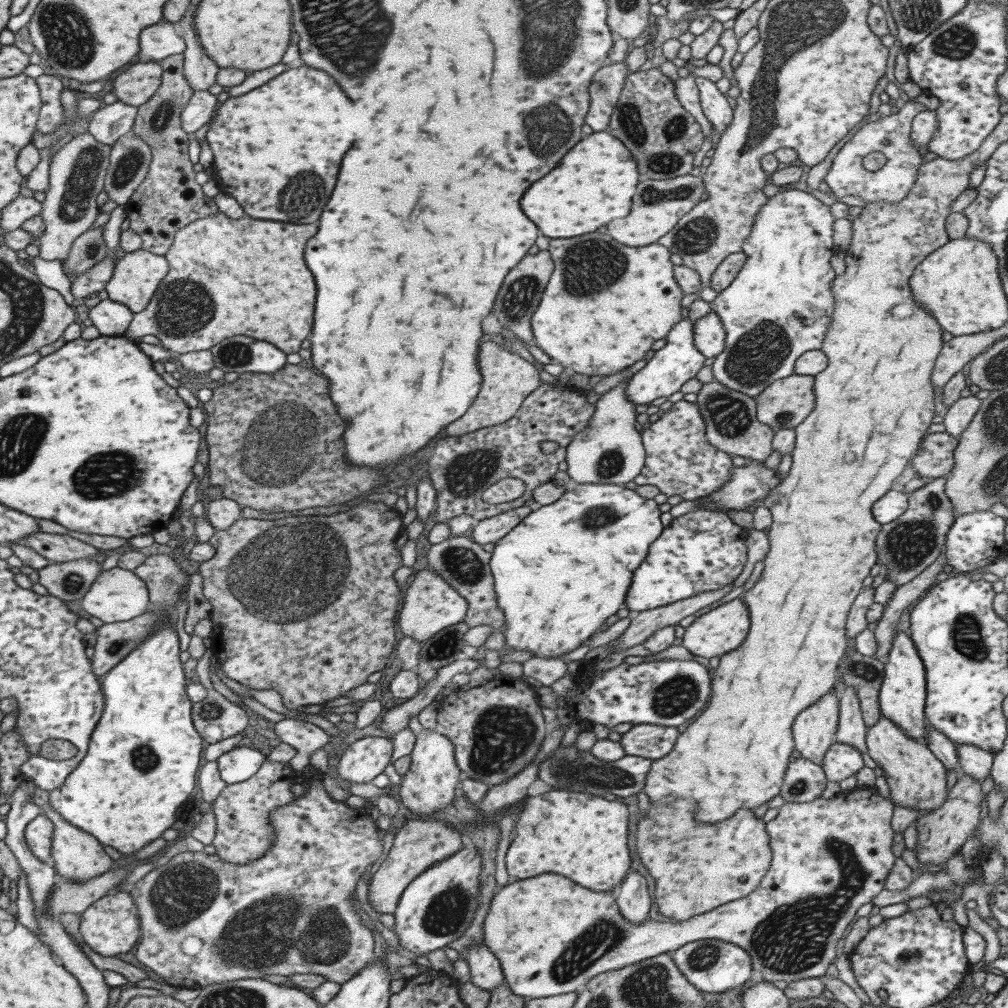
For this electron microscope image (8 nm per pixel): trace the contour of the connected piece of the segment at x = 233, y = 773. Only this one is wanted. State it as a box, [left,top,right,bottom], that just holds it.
[215,746,265,784]

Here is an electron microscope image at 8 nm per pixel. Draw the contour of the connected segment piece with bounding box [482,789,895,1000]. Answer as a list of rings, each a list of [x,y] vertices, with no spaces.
[[[873,789],[871,790],[856,790],[854,794],[848,791],[839,791],[831,798],[821,798],[818,796],[809,802],[784,802],[778,809],[777,815],[769,822],[765,823],[767,836],[769,839],[768,845],[771,849],[770,865],[763,878],[759,881],[758,887],[752,890],[750,894],[743,898],[727,902],[700,915],[692,916],[687,920],[676,923],[667,923],[659,921],[651,921],[646,919],[639,924],[631,924],[625,920],[614,901],[613,890],[606,890],[605,892],[593,892],[587,890],[577,884],[571,884],[571,880],[564,876],[553,874],[551,872],[544,872],[541,876],[533,876],[527,880],[519,880],[513,884],[507,884],[505,888],[501,888],[499,892],[491,897],[489,912],[485,915],[482,926],[482,942],[494,954],[494,957],[499,961],[503,983],[506,984],[509,991],[519,997],[527,999],[543,999],[548,996],[555,996],[559,994],[567,994],[576,992],[582,988],[593,977],[603,974],[603,972],[610,972],[615,969],[620,969],[625,965],[630,965],[639,962],[643,959],[657,956],[667,952],[672,952],[679,948],[682,944],[690,943],[694,940],[715,939],[722,940],[726,943],[734,944],[739,948],[745,950],[751,959],[751,968],[753,971],[761,973],[761,978],[765,981],[775,982],[783,981],[791,983],[801,978],[815,978],[825,974],[827,966],[833,963],[835,952],[837,952],[837,940],[843,936],[845,926],[849,926],[854,912],[862,904],[871,902],[879,891],[884,889],[884,882],[887,874],[894,865],[894,856],[891,852],[892,838],[894,832],[890,827],[890,818],[892,817],[893,805],[887,799],[877,794]]]

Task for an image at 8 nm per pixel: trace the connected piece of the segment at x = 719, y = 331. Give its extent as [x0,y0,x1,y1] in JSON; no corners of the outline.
[692,311,725,358]

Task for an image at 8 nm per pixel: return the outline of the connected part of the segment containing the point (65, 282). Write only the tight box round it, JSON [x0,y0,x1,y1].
[25,256,76,305]

